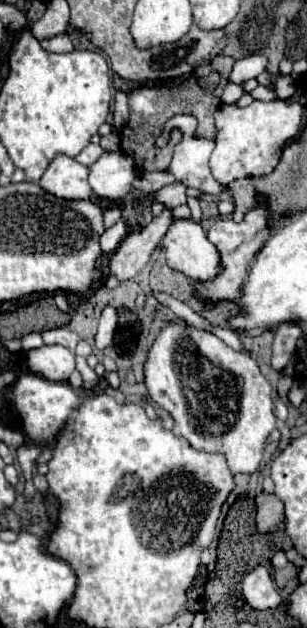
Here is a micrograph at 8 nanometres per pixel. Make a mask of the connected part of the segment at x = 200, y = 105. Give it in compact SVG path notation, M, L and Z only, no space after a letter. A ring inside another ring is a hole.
M216 55L212 61L206 61L206 63L198 65L194 69L194 73L190 75L190 79L186 79L180 85L174 85L174 87L138 87L138 89L134 89L134 91L128 93L130 119L128 119L126 127L122 129L122 135L120 135L122 137L122 143L120 145L122 145L122 151L124 153L130 153L134 157L136 167L140 171L164 171L164 169L168 169L170 159L172 159L172 151L174 151L174 145L180 139L180 133L172 133L170 135L170 141L162 149L156 147L156 137L160 137L160 133L164 129L164 123L170 117L178 115L178 113L194 115L198 119L198 135L200 137L206 137L206 139L214 139L214 135L216 135L214 111L220 107L220 95L222 95L222 91L224 91L224 87L228 83L232 65L234 65L234 59L230 59L226 55ZM214 69L222 75L220 85L214 91L206 91L206 89L202 89L198 85L198 77L208 75Z

